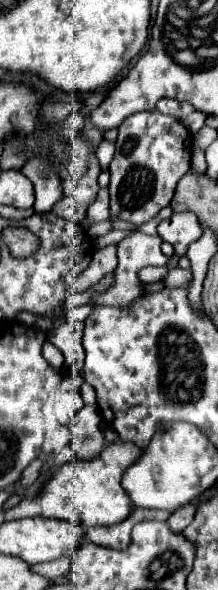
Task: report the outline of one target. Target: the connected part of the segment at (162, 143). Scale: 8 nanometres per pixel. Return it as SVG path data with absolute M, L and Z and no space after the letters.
M156 109L134 113L118 127L116 153L108 167L110 211L114 219L124 219L138 227L170 205L180 177L190 169L190 139L182 121L162 115Z

